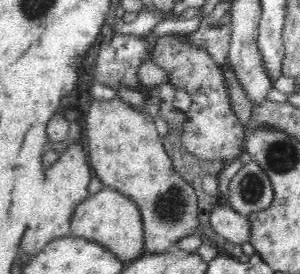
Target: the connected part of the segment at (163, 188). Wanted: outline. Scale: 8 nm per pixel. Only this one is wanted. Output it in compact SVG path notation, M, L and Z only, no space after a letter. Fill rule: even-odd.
M115 96L105 100L94 99L88 109L86 137L87 159L98 179L104 187L124 194L136 205L148 255L163 254L164 249L194 233L198 225L196 193L192 191L192 184L172 167L164 151L163 140L147 112Z

